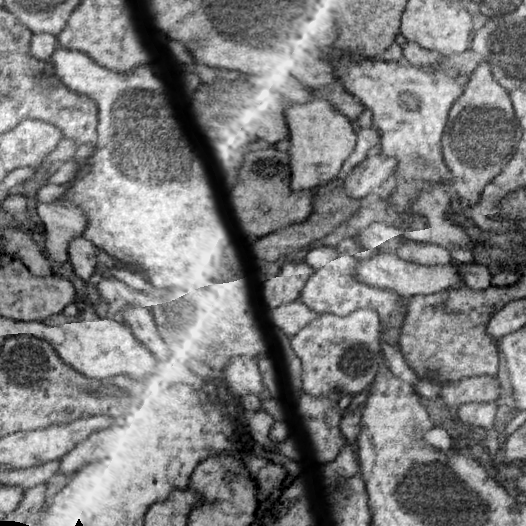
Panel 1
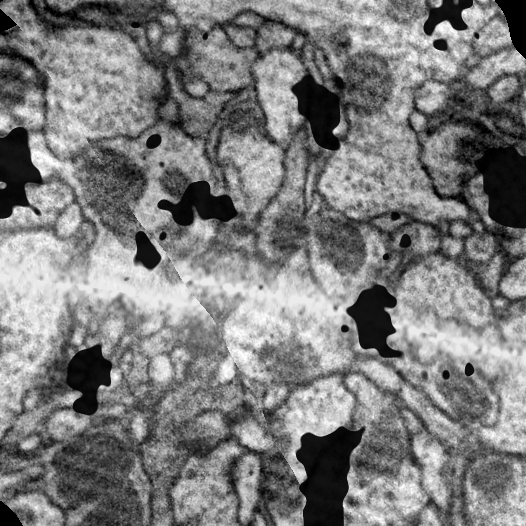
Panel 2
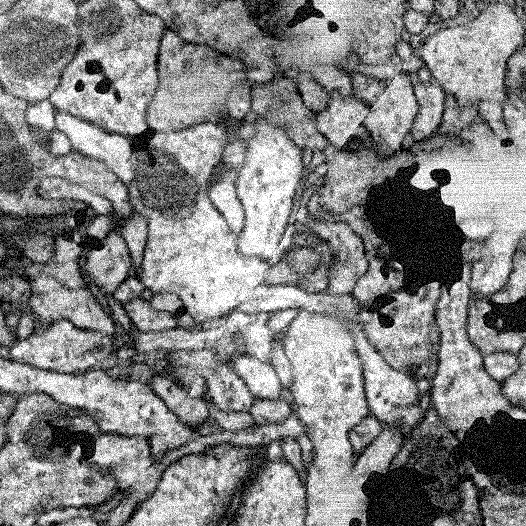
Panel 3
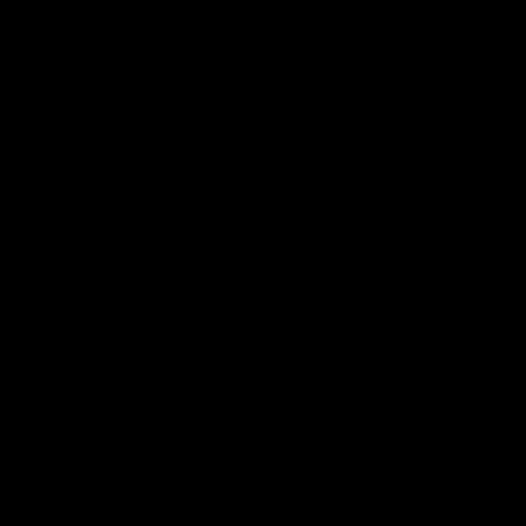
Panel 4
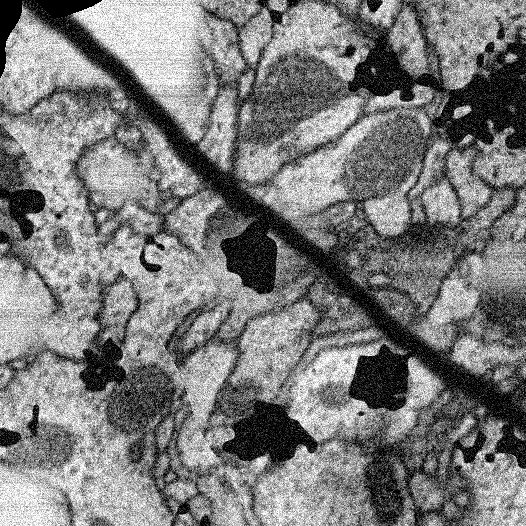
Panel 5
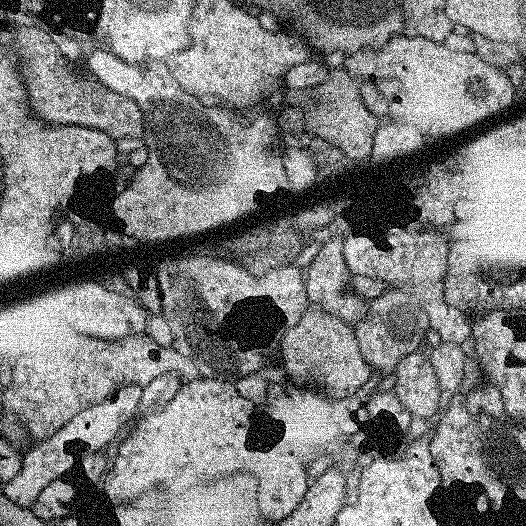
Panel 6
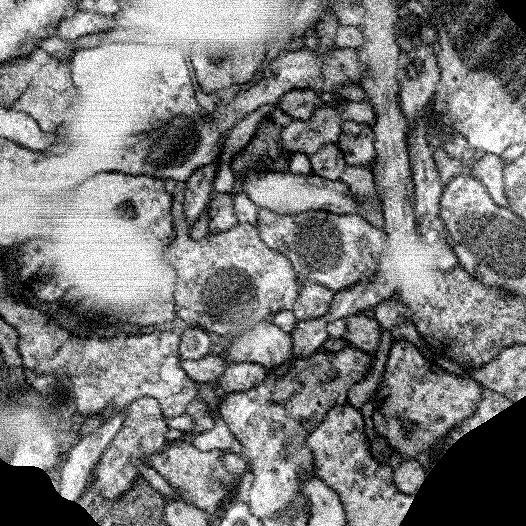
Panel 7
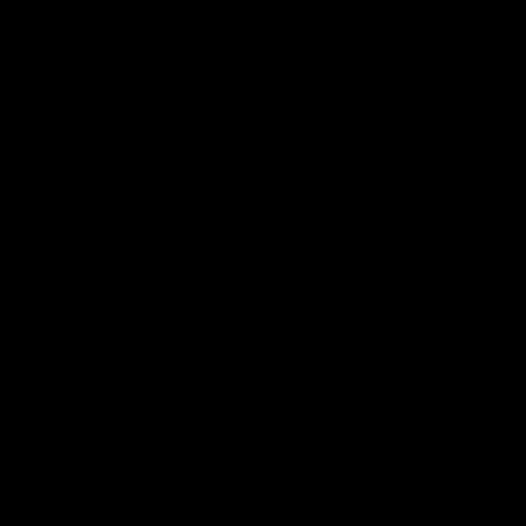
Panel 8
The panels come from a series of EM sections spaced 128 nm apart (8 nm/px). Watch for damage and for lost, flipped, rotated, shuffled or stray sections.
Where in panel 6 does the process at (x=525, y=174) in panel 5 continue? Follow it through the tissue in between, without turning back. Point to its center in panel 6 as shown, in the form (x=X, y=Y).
(x=10, y=427)

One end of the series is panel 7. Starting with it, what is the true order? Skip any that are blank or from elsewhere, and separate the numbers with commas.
7, 3, 1, 6, 2, 5

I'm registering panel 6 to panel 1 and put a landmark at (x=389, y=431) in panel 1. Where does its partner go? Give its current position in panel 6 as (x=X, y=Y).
(x=445, y=390)

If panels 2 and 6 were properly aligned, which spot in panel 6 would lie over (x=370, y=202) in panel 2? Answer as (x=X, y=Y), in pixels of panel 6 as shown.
(x=387, y=264)

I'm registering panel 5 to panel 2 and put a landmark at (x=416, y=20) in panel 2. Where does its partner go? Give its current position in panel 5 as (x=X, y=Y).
(x=56, y=433)

